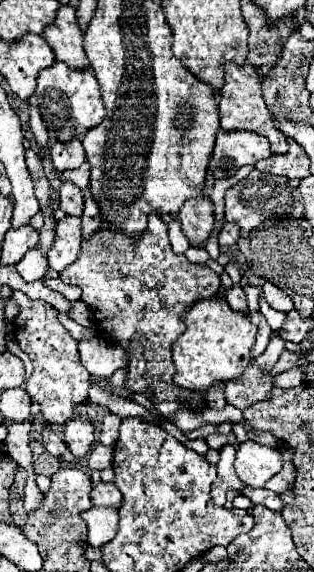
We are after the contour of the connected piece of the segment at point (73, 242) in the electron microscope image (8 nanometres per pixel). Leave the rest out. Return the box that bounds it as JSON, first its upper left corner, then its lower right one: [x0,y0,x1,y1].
[47,215,81,271]

